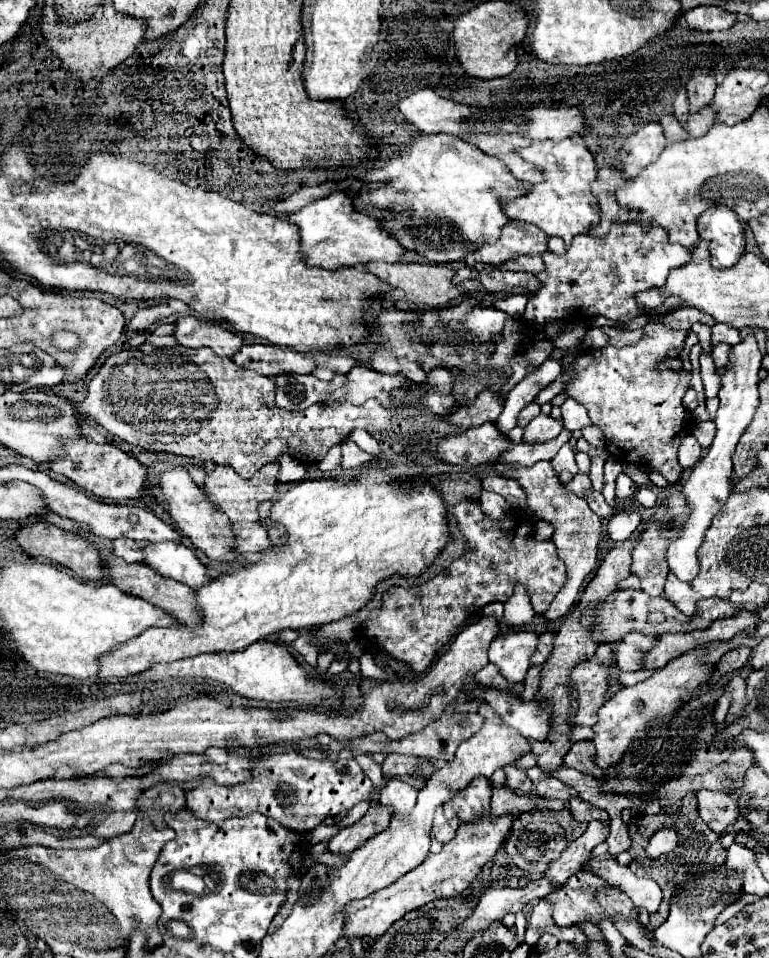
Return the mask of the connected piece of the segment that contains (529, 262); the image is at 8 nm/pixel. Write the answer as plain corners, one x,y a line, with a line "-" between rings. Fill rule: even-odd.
521,255
521,257
515,257
515,259
509,259
507,263
499,265
499,269
503,271
527,271
527,273
541,273
545,269
543,265
543,259
537,255
537,257
529,257
529,255

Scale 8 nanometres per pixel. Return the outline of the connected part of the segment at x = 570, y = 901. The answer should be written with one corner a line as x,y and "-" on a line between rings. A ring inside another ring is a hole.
579,871
577,875
573,875
565,887
557,893
549,895
549,901
553,903
553,919
559,927
571,927
577,923
599,923
599,921
615,921
615,919
623,919
623,921
635,921
639,923
639,913
635,911
635,905
631,903
631,899
627,899
627,895
619,893
619,891
611,891
611,889
603,889
603,881
595,875
591,875
589,871

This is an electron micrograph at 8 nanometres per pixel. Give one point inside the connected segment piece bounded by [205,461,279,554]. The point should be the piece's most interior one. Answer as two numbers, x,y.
239,498

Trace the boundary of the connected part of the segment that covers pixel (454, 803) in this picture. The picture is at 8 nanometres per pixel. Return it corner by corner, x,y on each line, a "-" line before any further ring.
477,777
471,785
459,791
451,801
445,803
445,815
457,815
461,823
475,821
477,817
489,817
491,803
491,781
485,777

